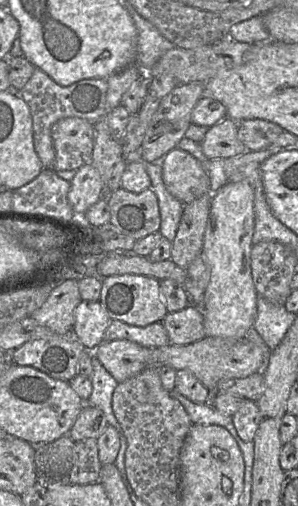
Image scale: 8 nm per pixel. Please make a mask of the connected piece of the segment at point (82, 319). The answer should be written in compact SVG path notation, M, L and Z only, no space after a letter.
M82 300L75 308L72 336L77 338L86 350L93 352L104 342L110 321L99 301Z

